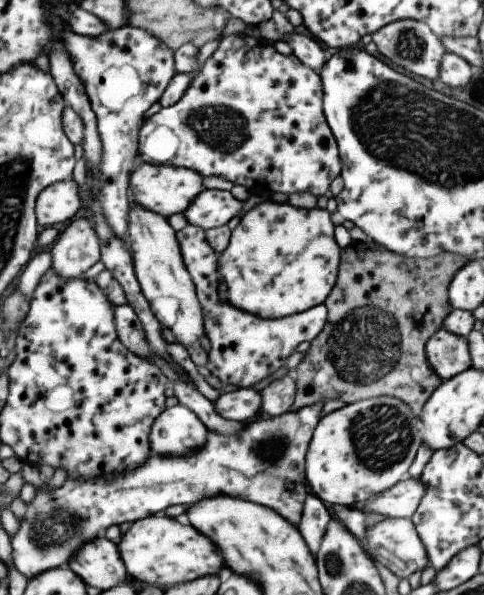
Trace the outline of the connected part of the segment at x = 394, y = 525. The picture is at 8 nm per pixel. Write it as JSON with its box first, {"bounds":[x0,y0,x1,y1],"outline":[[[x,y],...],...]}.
{"bounds":[365,518,429,579],"outline":[[[384,518],[371,528],[365,529],[365,538],[370,557],[384,565],[399,579],[407,578],[413,571],[421,571],[429,565],[424,546],[409,519]]]}

